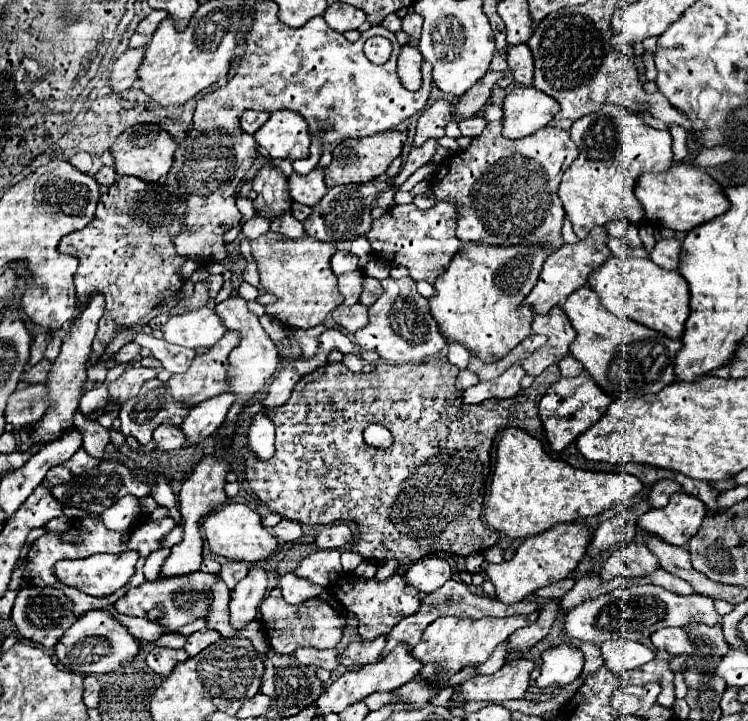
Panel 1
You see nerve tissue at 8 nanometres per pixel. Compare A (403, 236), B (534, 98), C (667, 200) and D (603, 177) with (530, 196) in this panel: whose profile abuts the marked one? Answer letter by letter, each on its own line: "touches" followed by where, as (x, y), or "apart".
A: touches (456, 217)
B: touches (518, 138)
C: apart
D: touches (565, 171)

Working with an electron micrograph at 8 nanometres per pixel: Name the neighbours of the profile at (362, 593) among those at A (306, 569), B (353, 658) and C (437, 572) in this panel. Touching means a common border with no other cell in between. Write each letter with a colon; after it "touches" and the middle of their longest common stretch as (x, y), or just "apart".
A: touches (334, 580)
B: touches (373, 638)
C: touches (410, 584)

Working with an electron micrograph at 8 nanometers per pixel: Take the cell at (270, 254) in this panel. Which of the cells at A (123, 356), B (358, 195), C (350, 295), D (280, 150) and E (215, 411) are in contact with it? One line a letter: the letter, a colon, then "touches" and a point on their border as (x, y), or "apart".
A: apart
B: touches (319, 238)
C: touches (339, 290)
D: apart
E: apart

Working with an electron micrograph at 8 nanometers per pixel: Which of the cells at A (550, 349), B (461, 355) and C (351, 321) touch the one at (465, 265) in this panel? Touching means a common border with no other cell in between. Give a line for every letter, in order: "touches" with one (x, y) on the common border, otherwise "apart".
A: touches (531, 322)
B: touches (461, 344)
C: apart

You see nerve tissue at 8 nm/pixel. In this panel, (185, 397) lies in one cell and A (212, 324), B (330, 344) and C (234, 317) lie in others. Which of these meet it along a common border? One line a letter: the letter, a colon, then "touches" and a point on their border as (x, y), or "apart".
A: touches (218, 340)
B: apart
C: touches (229, 355)

